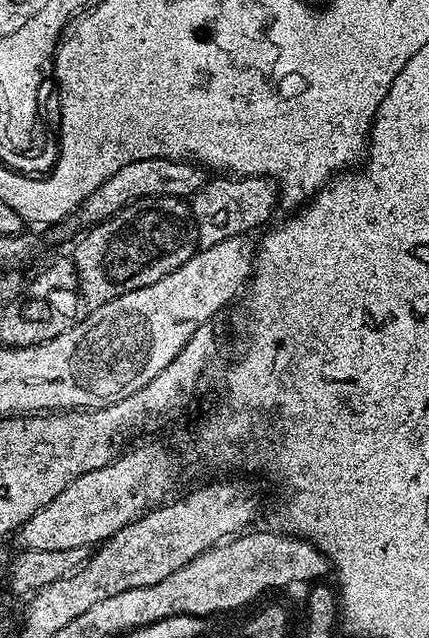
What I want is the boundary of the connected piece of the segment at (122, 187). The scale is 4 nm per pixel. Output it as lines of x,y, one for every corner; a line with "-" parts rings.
143,158
139,162
127,162
123,170
111,174
99,190
92,192
83,201
79,209
79,217
85,226
99,224
103,220
110,220
119,210
128,204
142,200
148,196
179,196
192,198
205,185
207,172
200,164
191,160
168,160
167,158

